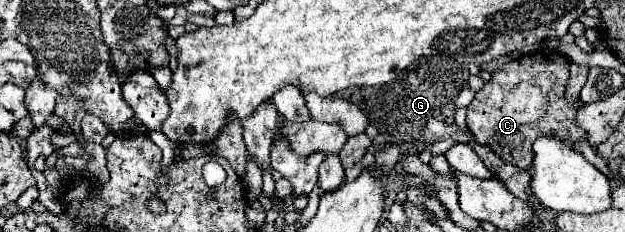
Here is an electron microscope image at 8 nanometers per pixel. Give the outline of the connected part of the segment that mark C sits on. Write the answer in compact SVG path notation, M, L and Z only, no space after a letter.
M550 49L524 55L496 69L466 109L466 125L476 141L488 145L506 163L526 169L532 163L532 141L540 135L568 141L586 139L584 131L576 125L578 107L564 101L568 69L570 61Z

